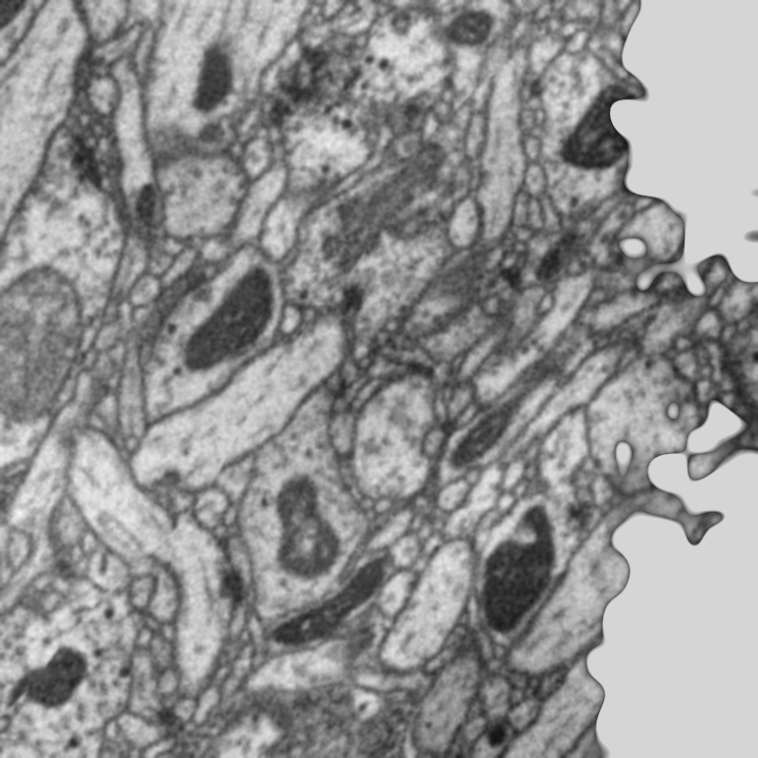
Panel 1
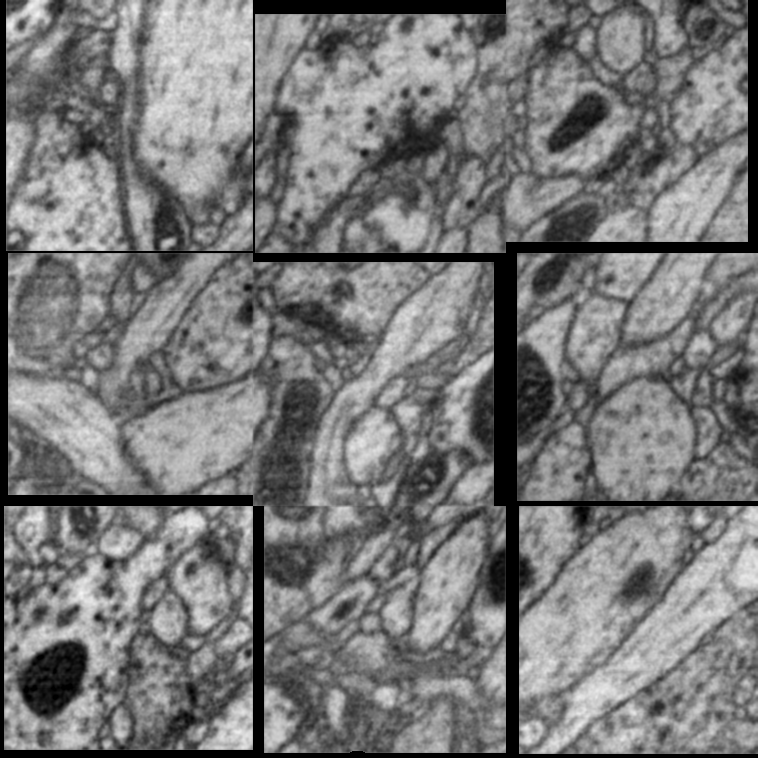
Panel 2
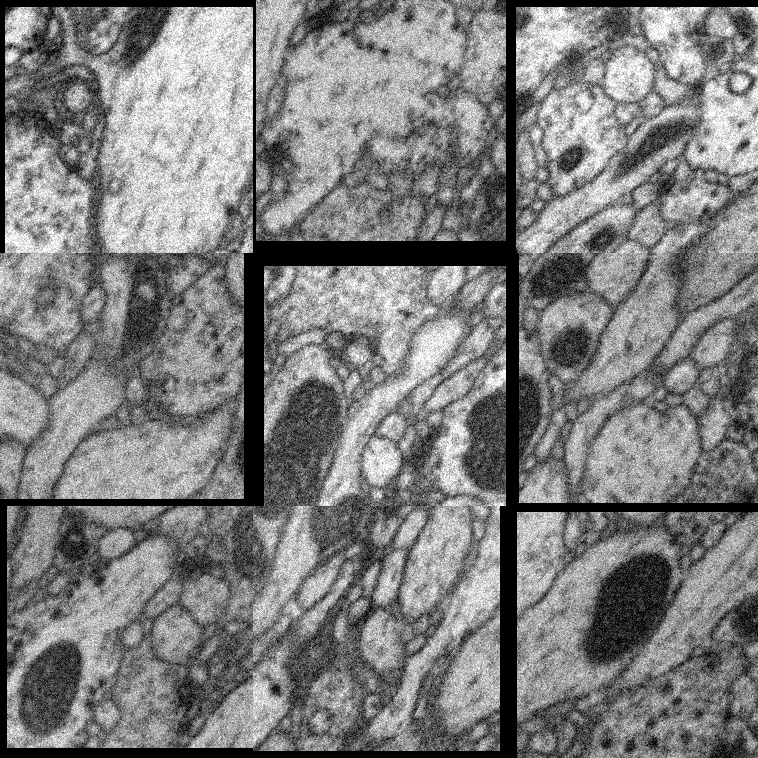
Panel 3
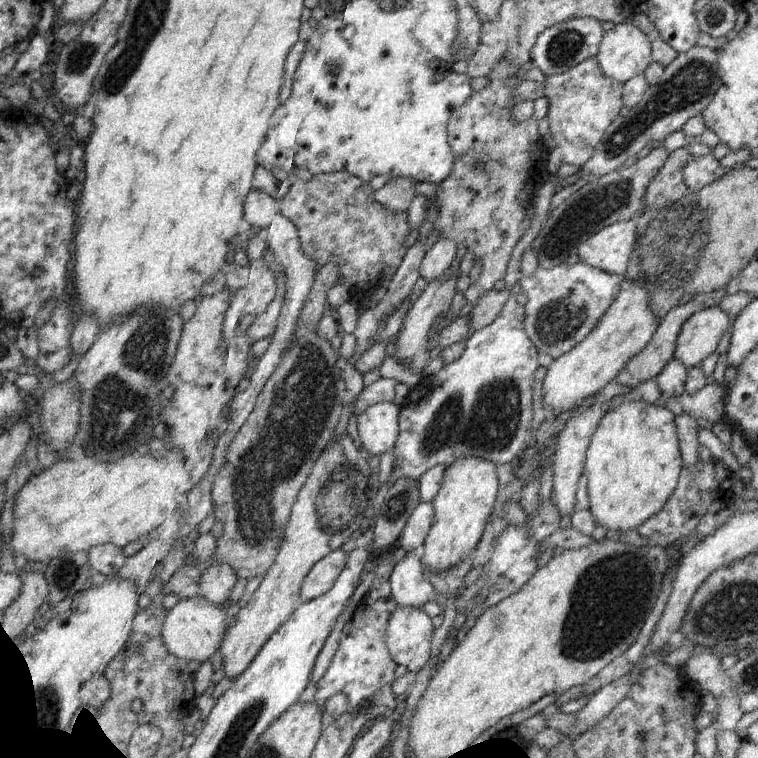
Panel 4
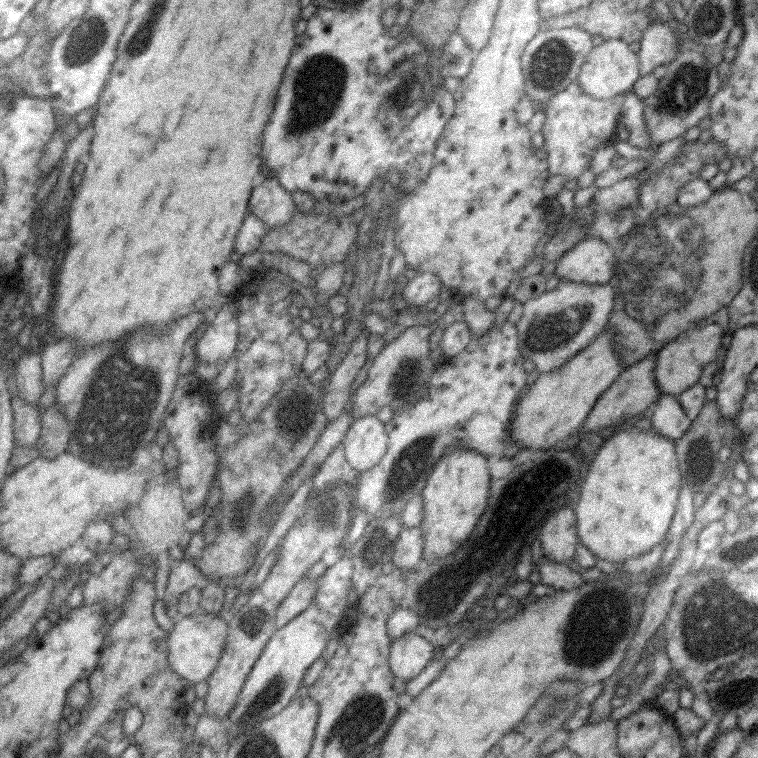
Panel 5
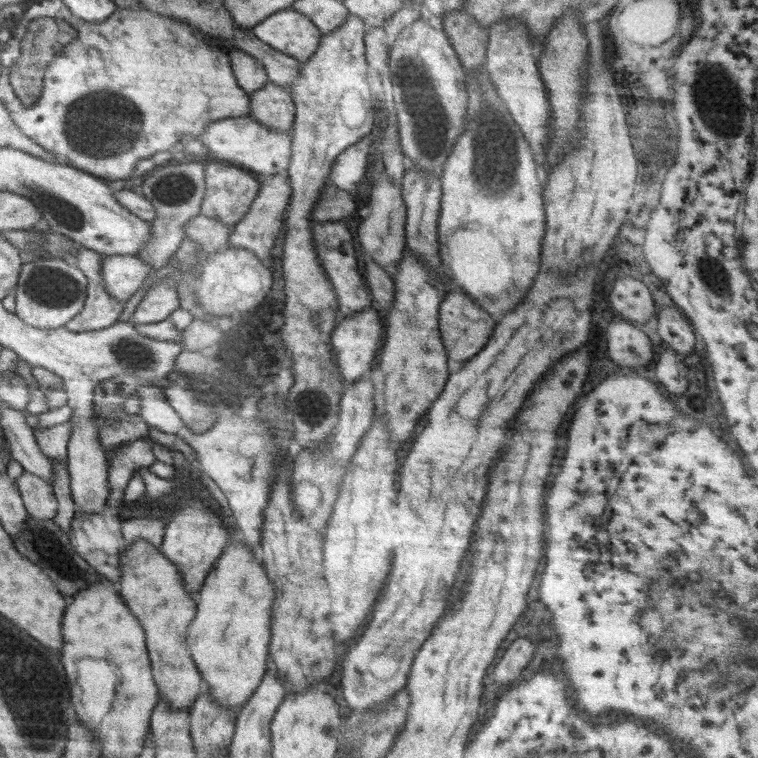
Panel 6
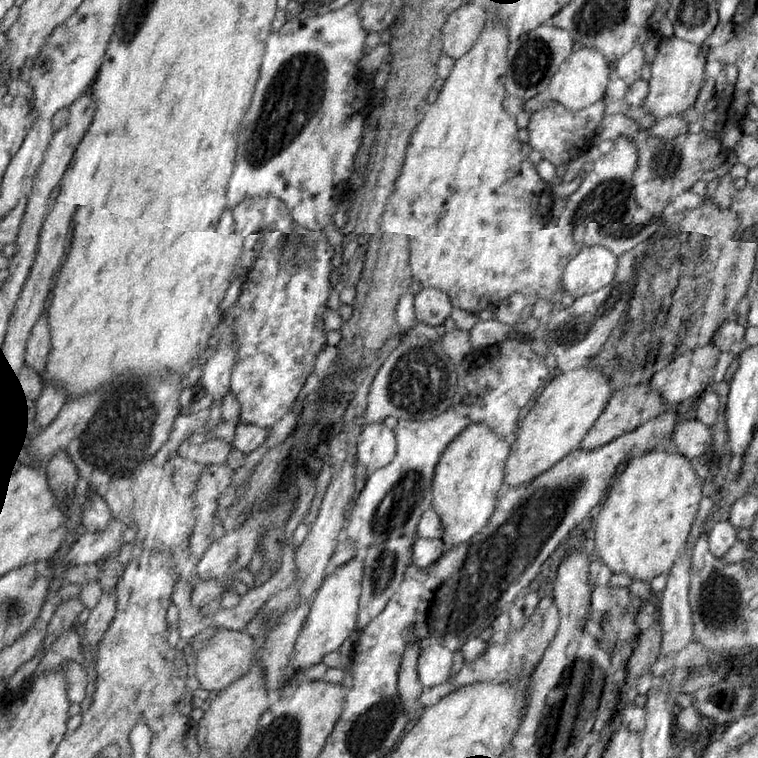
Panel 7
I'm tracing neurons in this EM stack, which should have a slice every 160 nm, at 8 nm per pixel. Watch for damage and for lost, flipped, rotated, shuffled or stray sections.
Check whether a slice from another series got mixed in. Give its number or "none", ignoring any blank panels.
6

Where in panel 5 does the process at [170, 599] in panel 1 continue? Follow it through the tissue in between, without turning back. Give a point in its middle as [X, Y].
[194, 647]

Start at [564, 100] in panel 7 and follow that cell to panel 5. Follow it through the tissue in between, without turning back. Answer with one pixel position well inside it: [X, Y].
[610, 71]

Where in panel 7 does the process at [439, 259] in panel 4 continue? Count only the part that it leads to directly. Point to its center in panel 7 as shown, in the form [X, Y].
[433, 307]

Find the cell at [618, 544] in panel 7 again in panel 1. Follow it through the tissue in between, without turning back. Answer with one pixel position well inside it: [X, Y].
[645, 422]

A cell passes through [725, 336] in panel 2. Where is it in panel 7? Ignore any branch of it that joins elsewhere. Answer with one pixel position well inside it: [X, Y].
[682, 379]

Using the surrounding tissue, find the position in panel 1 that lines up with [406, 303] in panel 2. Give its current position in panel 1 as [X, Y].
[426, 284]

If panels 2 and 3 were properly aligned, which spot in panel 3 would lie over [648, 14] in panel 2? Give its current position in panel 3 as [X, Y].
[661, 41]

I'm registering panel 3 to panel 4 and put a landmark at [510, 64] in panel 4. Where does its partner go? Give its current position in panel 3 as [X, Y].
[499, 76]

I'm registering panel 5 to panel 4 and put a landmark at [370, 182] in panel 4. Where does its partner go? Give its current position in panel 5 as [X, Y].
[364, 196]

